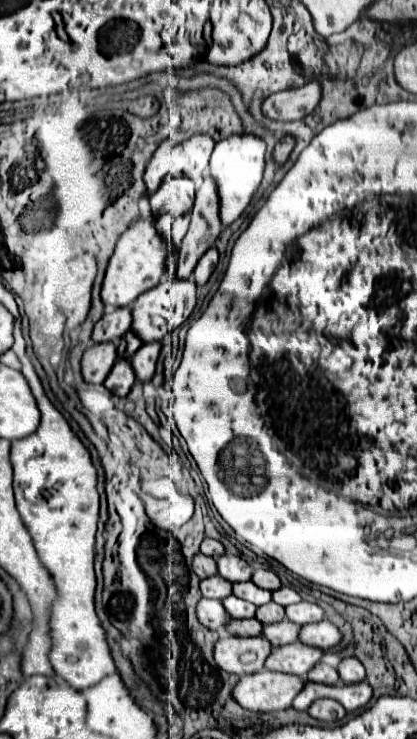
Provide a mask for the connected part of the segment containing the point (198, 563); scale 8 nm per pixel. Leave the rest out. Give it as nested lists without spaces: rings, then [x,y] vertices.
[[[196,553],[194,559],[192,559],[192,571],[204,579],[204,577],[210,577],[210,575],[216,575],[218,569],[216,569],[216,561],[208,555],[202,555],[202,553]]]

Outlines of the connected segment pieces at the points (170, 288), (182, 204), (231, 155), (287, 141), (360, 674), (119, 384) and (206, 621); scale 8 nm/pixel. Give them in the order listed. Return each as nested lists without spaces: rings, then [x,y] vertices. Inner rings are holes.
[[[162,279],[160,285],[142,293],[142,297],[138,297],[138,301],[134,301],[134,305],[132,305],[134,321],[132,321],[130,329],[134,329],[134,333],[138,333],[138,337],[142,337],[144,343],[162,341],[172,329],[180,327],[190,317],[190,313],[194,311],[194,305],[196,305],[194,281],[190,281],[190,279],[186,279],[186,281]]]
[[[166,177],[162,187],[150,197],[152,215],[172,215],[174,219],[186,215],[194,203],[194,183],[190,179]]]
[[[230,135],[216,143],[210,159],[210,175],[214,177],[214,183],[218,189],[218,215],[222,217],[222,227],[228,227],[232,221],[236,221],[246,209],[246,205],[250,203],[252,195],[256,193],[263,178],[265,153],[264,141],[252,135]],[[228,145],[230,145],[230,151],[228,151]],[[228,167],[230,167],[230,175],[228,175]]]
[[[282,137],[282,139],[276,143],[274,151],[272,151],[272,159],[276,161],[276,165],[284,165],[292,149],[294,149],[294,139],[292,139],[292,137]]]
[[[344,657],[336,669],[338,669],[338,675],[344,683],[356,683],[366,677],[364,667],[356,657]]]
[[[120,359],[120,361],[116,361],[116,365],[112,367],[110,375],[106,377],[104,387],[106,387],[110,393],[118,395],[118,397],[126,397],[126,395],[130,393],[132,385],[134,385],[134,381],[136,381],[136,377],[134,377],[134,371],[132,371],[130,363],[128,363],[126,359]]]
[[[200,599],[196,605],[196,617],[204,627],[214,629],[214,631],[222,631],[228,621],[228,615],[222,603],[214,599]]]

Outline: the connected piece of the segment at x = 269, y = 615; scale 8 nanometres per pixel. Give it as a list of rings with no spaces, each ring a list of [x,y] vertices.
[[[266,603],[266,605],[258,607],[256,619],[258,619],[262,625],[266,625],[266,623],[274,623],[274,621],[280,621],[280,619],[284,619],[284,607],[274,605],[274,603]]]

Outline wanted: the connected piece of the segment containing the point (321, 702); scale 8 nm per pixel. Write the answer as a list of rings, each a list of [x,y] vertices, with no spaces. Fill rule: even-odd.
[[[318,699],[308,707],[308,713],[320,721],[340,721],[346,715],[346,709],[334,699]]]

